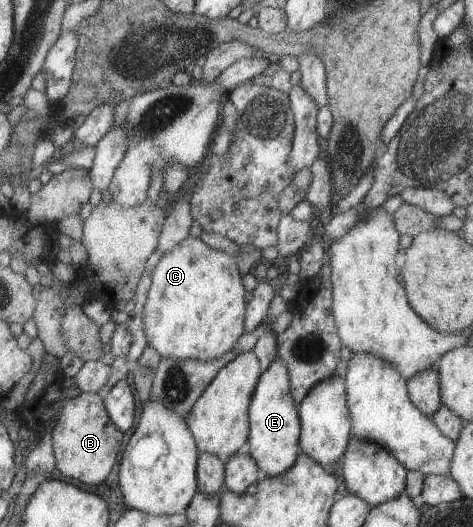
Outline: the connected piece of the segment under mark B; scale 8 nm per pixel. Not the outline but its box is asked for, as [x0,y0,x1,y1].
[52,393,125,486]

